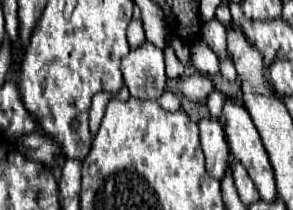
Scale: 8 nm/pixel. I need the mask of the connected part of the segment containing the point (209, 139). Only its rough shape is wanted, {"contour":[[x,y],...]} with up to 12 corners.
{"contour":[[201,119],[207,173],[221,179],[229,147],[217,119]]}

